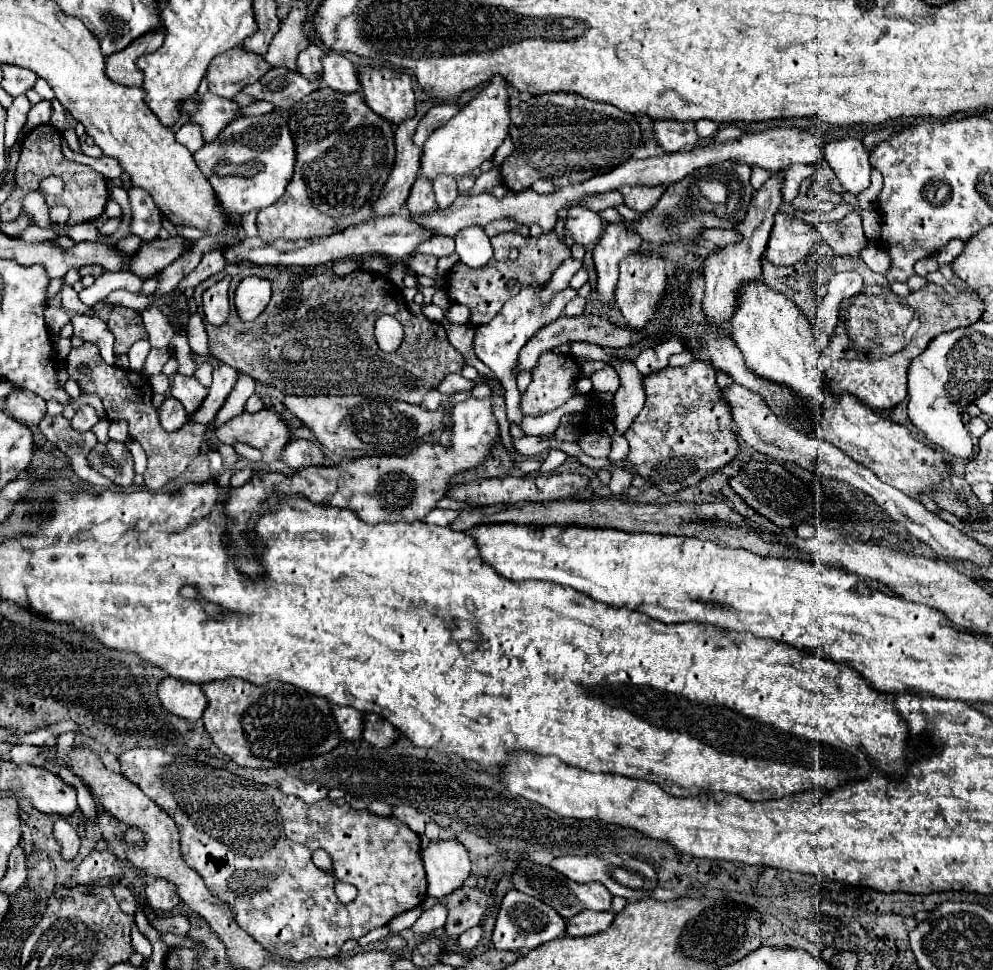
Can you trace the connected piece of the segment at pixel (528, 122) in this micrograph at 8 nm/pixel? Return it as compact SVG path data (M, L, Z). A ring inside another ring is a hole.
M545 93L535 95L515 107L511 107L511 127L509 135L515 143L515 153L509 155L501 165L501 179L509 191L529 189L537 179L547 179L553 185L567 187L583 183L595 175L603 175L633 159L635 149L641 145L641 131L633 115L619 111L609 103L589 101L573 93Z

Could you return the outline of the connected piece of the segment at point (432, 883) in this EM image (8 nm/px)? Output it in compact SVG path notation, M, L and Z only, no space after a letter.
M457 839L429 843L421 857L427 873L427 897L441 899L461 887L469 877L469 855Z

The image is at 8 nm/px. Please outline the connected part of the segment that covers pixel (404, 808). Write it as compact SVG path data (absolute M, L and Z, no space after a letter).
M397 805L397 807L393 807L393 817L401 819L405 825L409 825L417 835L425 833L425 819L413 807L409 807L409 805Z

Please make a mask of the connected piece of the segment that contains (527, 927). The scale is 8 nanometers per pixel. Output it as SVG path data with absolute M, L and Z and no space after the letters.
M517 889L509 891L503 897L495 929L493 929L493 947L505 949L505 951L519 951L519 949L535 949L543 943L549 943L557 937L561 937L565 931L565 919L561 919L549 905L537 901L535 897L529 897Z

